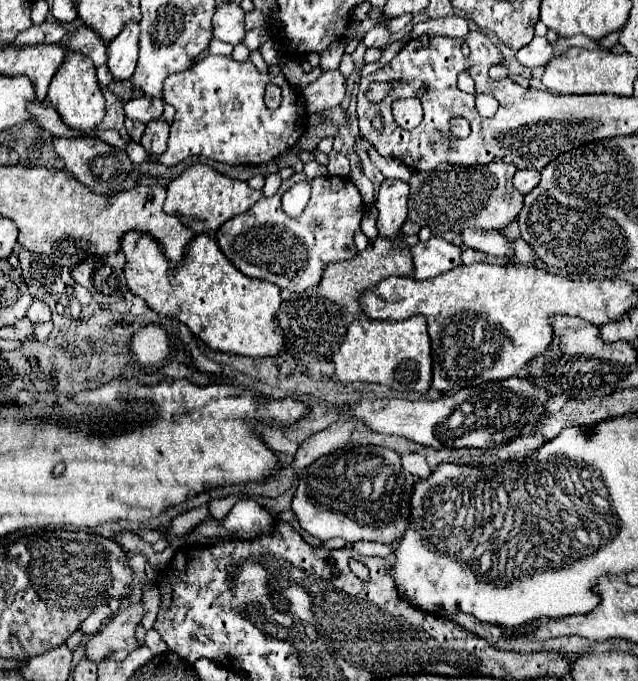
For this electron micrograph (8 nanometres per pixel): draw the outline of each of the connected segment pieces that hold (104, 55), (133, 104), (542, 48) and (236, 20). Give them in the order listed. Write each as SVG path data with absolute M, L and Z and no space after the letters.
M82 26L74 34L70 34L68 48L88 56L94 62L94 66L102 66L108 62L108 52L106 52L104 40L100 36L96 36L96 32L92 32L86 26Z
M140 96L140 98L128 100L124 104L124 112L130 120L138 120L138 122L148 124L150 120L156 120L162 116L162 100L150 98L150 96Z
M534 36L534 40L520 48L516 52L516 58L520 64L528 66L528 68L538 68L538 66L546 66L548 60L552 56L552 46L546 38L540 38L540 36Z
M222 4L214 14L214 38L232 46L244 38L244 10L238 4Z

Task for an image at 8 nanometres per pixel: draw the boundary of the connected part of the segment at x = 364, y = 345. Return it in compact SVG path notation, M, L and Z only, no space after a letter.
M424 316L400 322L358 318L348 328L334 364L340 382L374 382L398 392L426 392L432 382L432 356Z

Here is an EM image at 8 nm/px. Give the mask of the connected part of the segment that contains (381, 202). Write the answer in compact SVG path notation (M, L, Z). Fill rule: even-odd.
M386 178L380 184L376 196L378 208L378 230L384 238L394 238L400 232L406 216L408 216L408 190L410 184L394 178Z

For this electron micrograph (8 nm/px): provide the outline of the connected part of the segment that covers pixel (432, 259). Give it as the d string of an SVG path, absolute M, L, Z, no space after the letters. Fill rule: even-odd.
M430 238L428 242L418 242L410 248L414 262L414 278L428 280L446 270L452 270L460 262L460 246L454 246L442 238Z

